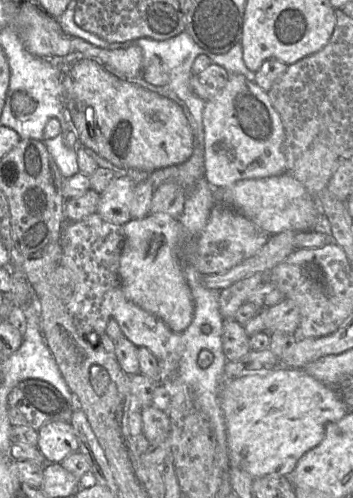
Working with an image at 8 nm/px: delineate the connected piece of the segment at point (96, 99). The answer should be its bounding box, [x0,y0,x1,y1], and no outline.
[62,58,193,173]

